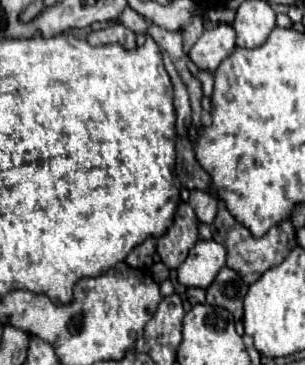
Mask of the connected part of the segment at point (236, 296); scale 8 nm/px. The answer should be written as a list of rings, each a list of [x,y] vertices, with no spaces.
[[[222,268],[212,286],[206,290],[206,300],[210,306],[222,306],[236,318],[242,318],[242,300],[248,292],[248,286],[242,278],[230,270]]]

